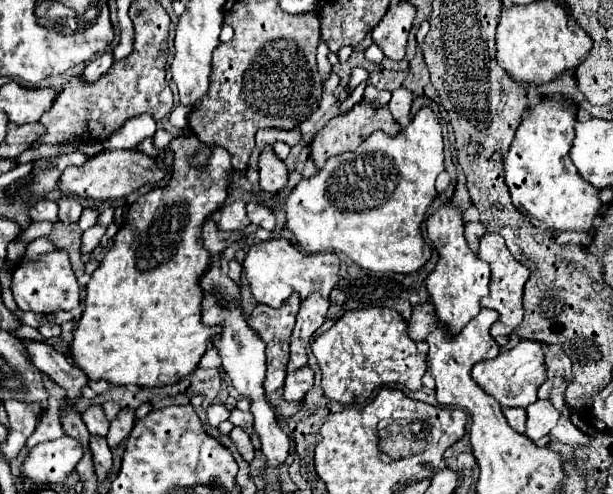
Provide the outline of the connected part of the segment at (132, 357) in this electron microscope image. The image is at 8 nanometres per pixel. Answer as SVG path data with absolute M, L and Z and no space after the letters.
M194 135L190 137L178 137L178 139L172 139L170 145L167 147L174 153L174 165L172 167L174 175L170 179L170 183L162 189L152 189L150 193L138 197L136 203L130 205L130 213L128 213L128 219L126 219L126 225L120 227L120 231L116 233L114 237L114 247L106 253L104 261L100 263L100 267L92 273L88 285L86 285L86 299L84 299L84 313L78 321L78 327L74 329L74 339L70 343L70 357L72 361L86 373L86 377L90 381L108 381L110 385L136 385L136 387L162 387L162 385L172 385L176 381L180 381L182 377L190 375L198 363L200 363L200 357L204 355L206 351L206 341L216 333L212 327L206 327L202 321L200 321L200 315L202 315L202 289L200 289L200 275L208 269L208 263L210 263L210 255L208 251L200 245L200 225L204 223L206 217L210 217L214 211L218 211L226 199L226 189L228 189L228 183L230 183L230 171L232 171L232 165L230 165L230 153L216 147L216 151L208 157L208 165L204 167L194 167L192 165L192 159L196 157L196 153L202 149L202 143L200 139L196 139Z

